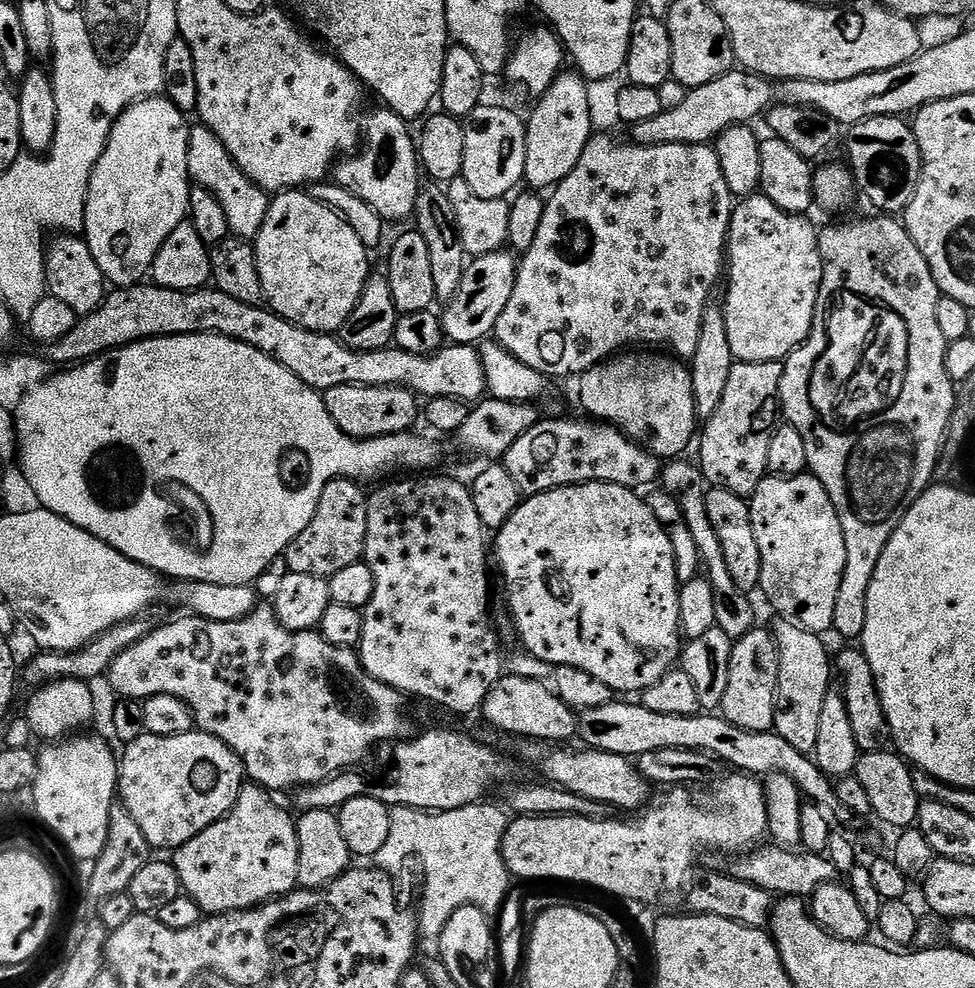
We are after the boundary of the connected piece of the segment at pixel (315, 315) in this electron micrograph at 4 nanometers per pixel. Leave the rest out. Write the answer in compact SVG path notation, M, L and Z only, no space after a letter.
M285 190L271 197L266 222L262 222L262 230L258 230L254 247L258 278L262 282L267 307L299 328L309 328L312 332L339 333L346 318L350 318L370 275L369 249L362 246L358 234L350 230L348 223L334 210L319 204L307 191Z

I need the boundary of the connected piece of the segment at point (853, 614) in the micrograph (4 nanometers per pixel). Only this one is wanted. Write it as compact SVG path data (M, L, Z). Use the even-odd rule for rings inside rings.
M872 214L869 220L852 220L849 224L832 224L825 232L823 229L819 233L819 238L824 277L816 303L817 311L814 314L814 322L808 339L783 361L784 377L780 383L780 407L783 419L792 424L794 430L798 430L798 434L802 434L802 442L806 442L808 472L816 476L818 482L822 482L842 522L842 538L846 538L846 570L842 570L842 586L838 586L838 598L834 602L832 632L835 635L845 636L848 642L856 642L859 641L866 626L866 594L870 590L870 581L874 579L874 570L878 570L878 558L882 558L882 550L886 550L886 542L890 542L894 530L900 525L902 518L910 510L910 506L914 506L917 498L933 483L936 464L940 461L940 450L944 447L944 437L948 434L948 424L952 420L952 411L956 405L958 388L946 374L946 350L950 341L942 338L942 329L938 327L938 302L942 298L942 293L940 287L934 282L934 274L930 274L930 266L926 258L922 258L922 250L914 246L914 238L910 238L903 223L888 214ZM859 294L869 296L872 300L881 300L885 305L870 304ZM879 412L884 413L869 428L864 428L861 432L840 432L843 428L854 427L859 420L864 420L867 416L878 415Z

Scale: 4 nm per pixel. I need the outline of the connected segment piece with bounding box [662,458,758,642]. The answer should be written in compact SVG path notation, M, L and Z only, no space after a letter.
M676 458L665 463L662 468L662 488L669 492L682 506L682 518L686 526L690 526L690 534L694 537L694 546L698 546L706 578L714 590L714 618L716 627L722 630L734 642L750 634L752 628L757 627L756 608L752 605L753 597L747 592L738 590L730 569L726 566L726 558L722 558L722 542L718 542L718 530L710 522L710 514L706 514L706 481L699 463L687 464L687 459Z

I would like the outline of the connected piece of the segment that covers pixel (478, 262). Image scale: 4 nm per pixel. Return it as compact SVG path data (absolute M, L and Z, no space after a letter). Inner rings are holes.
M508 250L478 256L469 263L468 269L462 274L462 283L458 285L458 294L454 294L454 298L443 305L444 335L452 344L476 346L495 333L498 318L502 310L506 310L510 294L514 294L517 271L517 257Z

